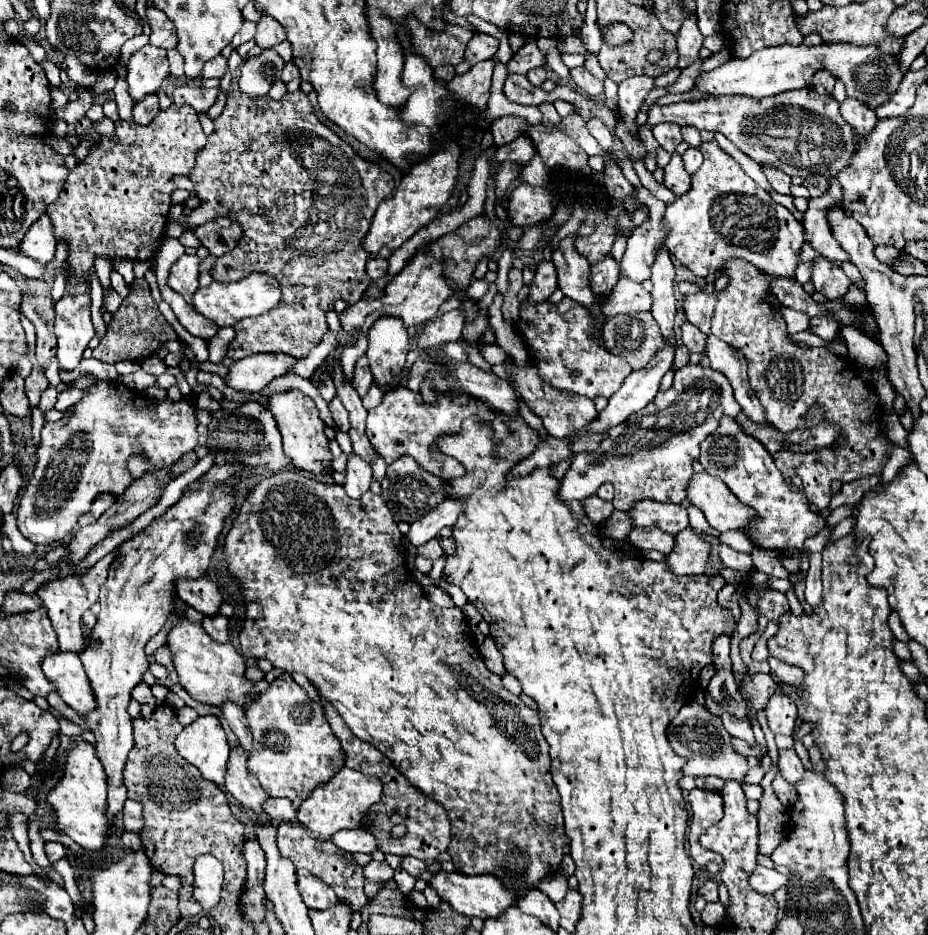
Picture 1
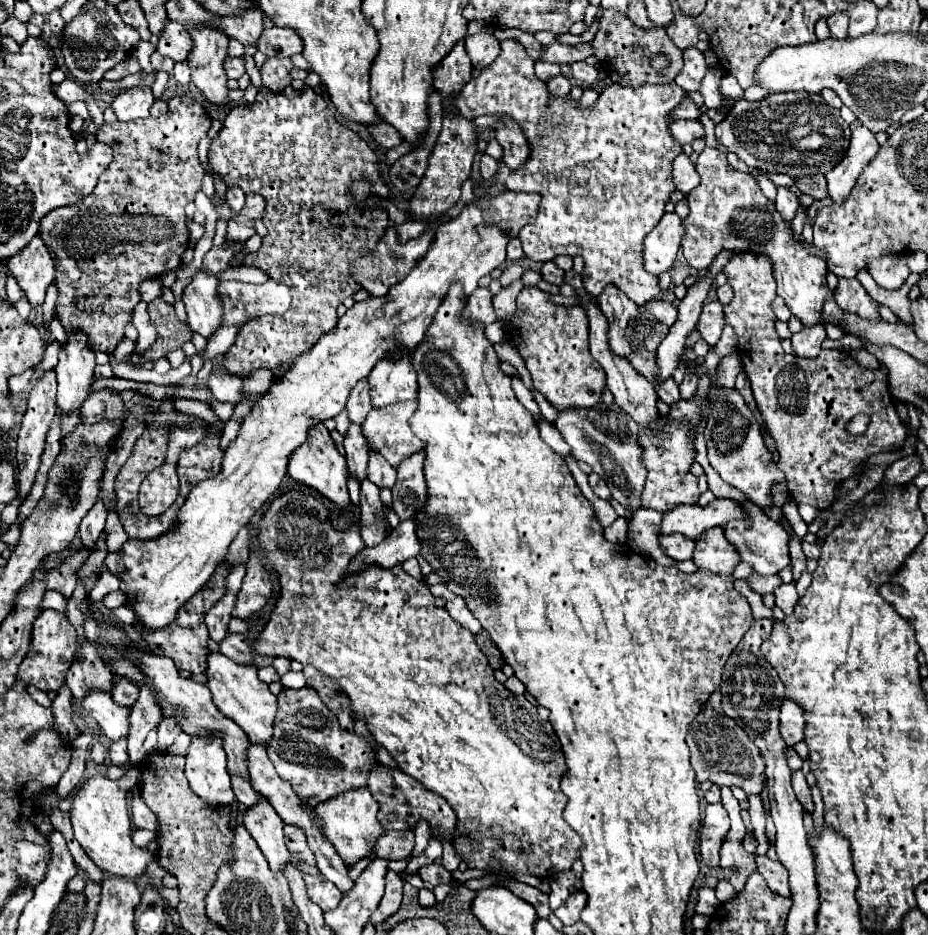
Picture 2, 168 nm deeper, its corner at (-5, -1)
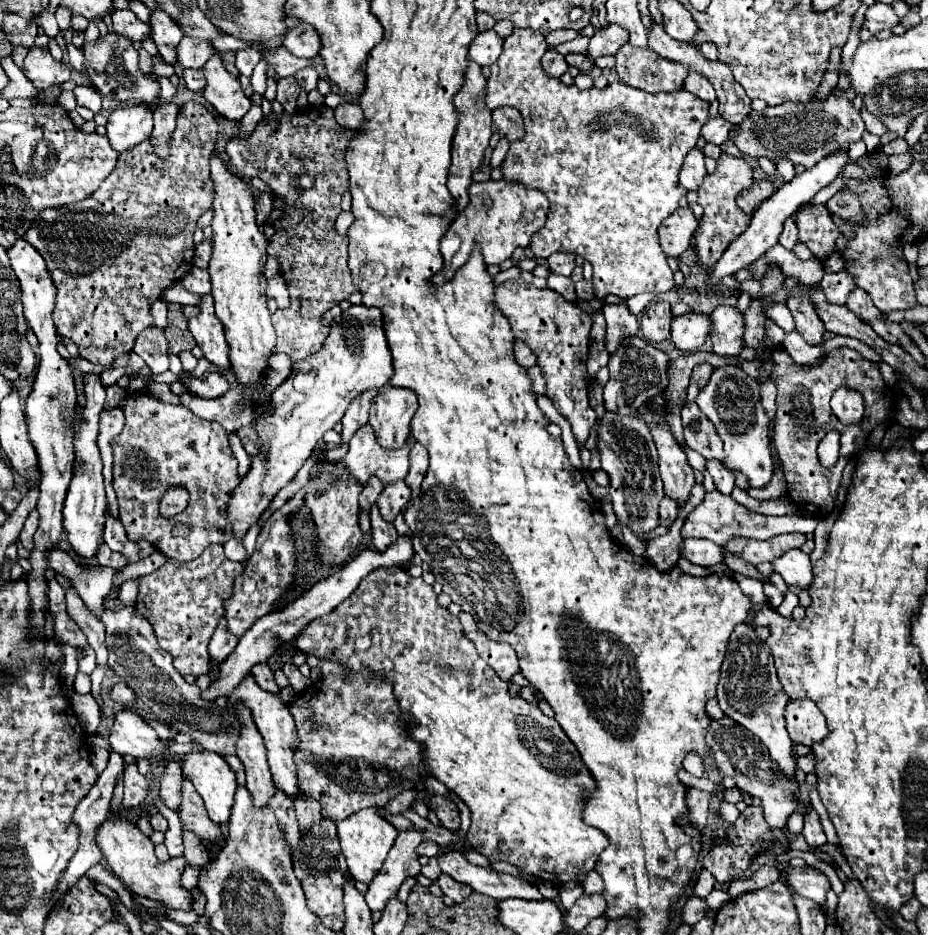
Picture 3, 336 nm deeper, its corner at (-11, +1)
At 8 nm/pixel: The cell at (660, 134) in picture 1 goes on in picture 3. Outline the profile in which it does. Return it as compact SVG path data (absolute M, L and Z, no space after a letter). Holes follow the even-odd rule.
M724 117L708 119L708 123L702 127L702 137L714 145L722 145L724 141L728 141L728 133L732 131L732 127L734 125L728 123Z

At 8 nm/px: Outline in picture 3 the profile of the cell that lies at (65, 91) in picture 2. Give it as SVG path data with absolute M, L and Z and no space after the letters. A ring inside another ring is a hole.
M80 85L80 87L74 89L74 93L76 93L78 105L82 105L82 107L86 107L86 109L92 109L94 113L100 111L100 101L102 101L102 97L100 97L100 93L98 93L94 87Z

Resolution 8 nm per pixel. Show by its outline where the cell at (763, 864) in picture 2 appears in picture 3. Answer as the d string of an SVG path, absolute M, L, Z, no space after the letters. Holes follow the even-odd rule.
M786 867L788 869L788 883L800 893L816 903L826 901L826 893L830 889L830 881L826 875L812 867Z

